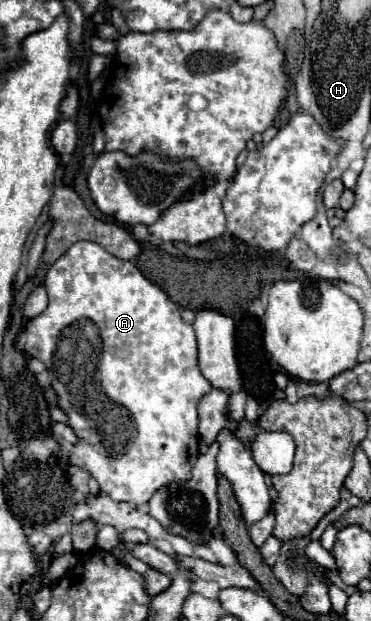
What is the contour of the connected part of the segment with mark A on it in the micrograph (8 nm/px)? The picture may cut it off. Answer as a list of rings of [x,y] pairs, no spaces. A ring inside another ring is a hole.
[[[92,241],[74,243],[54,265],[50,265],[50,269],[46,271],[46,277],[44,277],[44,285],[46,285],[50,303],[40,317],[34,317],[26,323],[24,331],[18,337],[18,349],[40,359],[48,367],[50,377],[52,377],[52,387],[56,389],[58,399],[60,399],[60,407],[68,415],[68,425],[72,427],[72,431],[80,439],[78,445],[72,447],[72,455],[86,465],[90,475],[98,481],[100,491],[104,491],[114,501],[144,505],[150,501],[150,497],[160,487],[188,481],[188,477],[192,473],[192,461],[194,461],[194,455],[198,449],[198,401],[208,391],[212,391],[212,385],[202,377],[202,373],[198,369],[198,357],[196,357],[198,351],[196,351],[194,329],[192,329],[192,325],[184,323],[184,319],[180,317],[182,307],[178,303],[174,303],[160,287],[150,283],[136,269],[134,263],[116,259],[104,247],[100,247],[98,243],[92,243]],[[122,407],[128,411],[130,417],[122,417]]]

